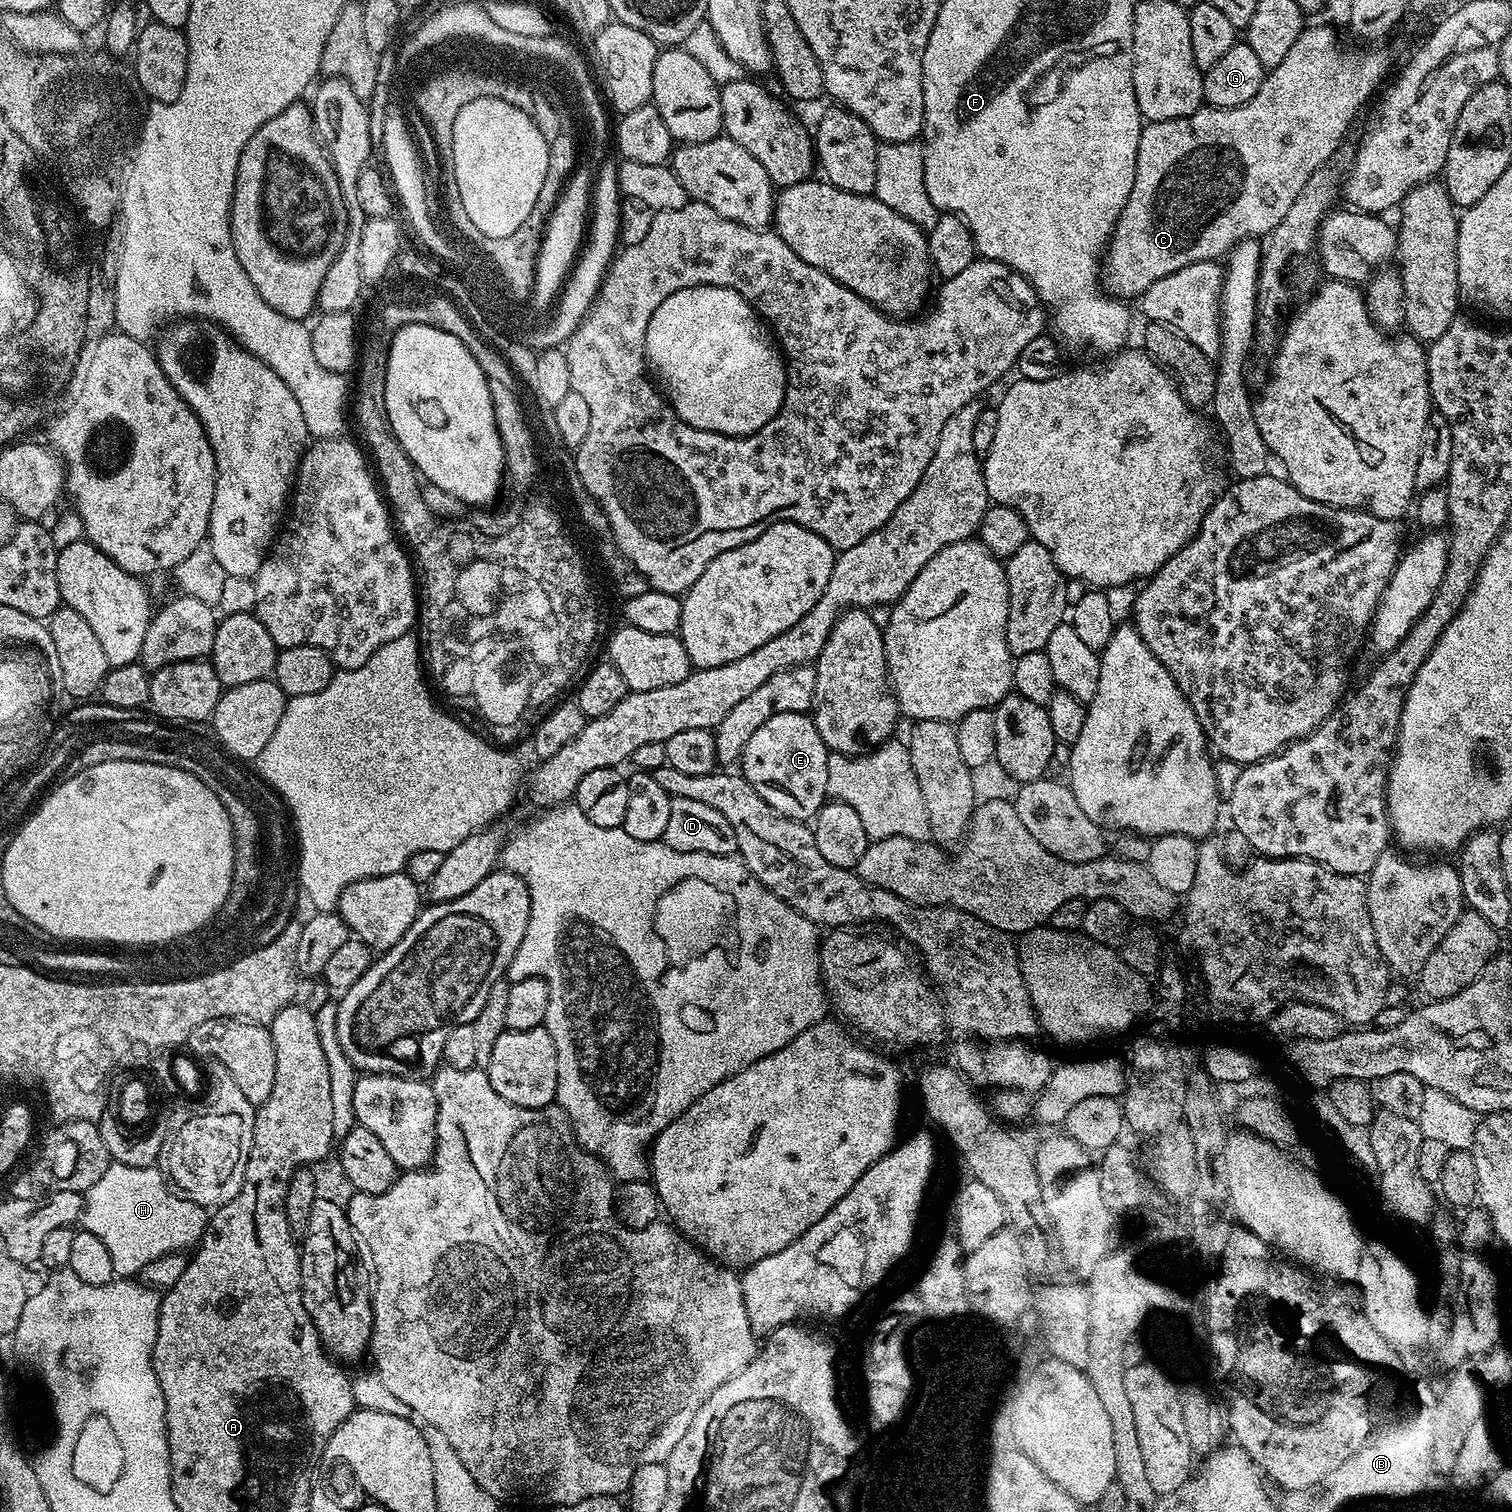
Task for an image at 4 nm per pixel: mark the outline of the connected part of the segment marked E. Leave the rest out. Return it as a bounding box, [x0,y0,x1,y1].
[738,712,830,821]

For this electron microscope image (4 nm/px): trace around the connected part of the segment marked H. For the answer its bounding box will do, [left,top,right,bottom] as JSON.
[83,1163,210,1278]

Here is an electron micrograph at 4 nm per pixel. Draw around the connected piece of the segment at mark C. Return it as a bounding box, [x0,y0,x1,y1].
[1102,24,1388,298]

